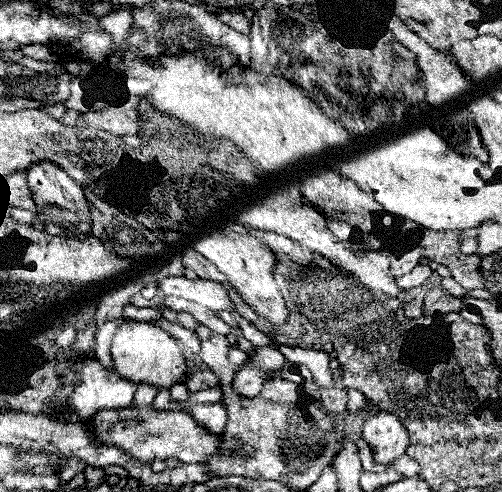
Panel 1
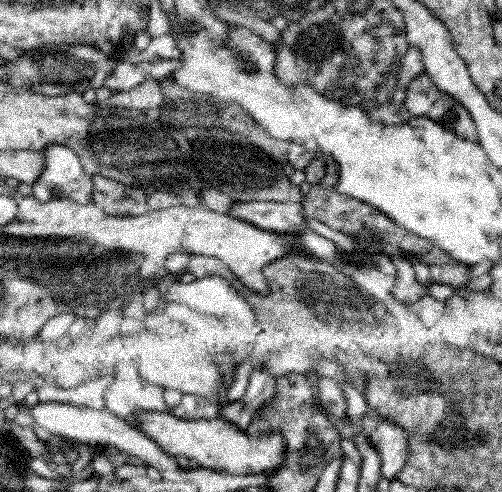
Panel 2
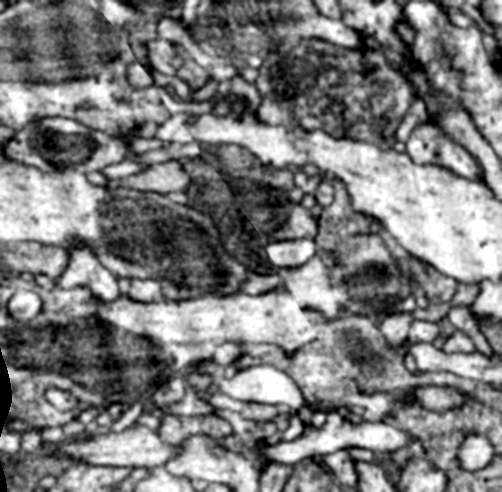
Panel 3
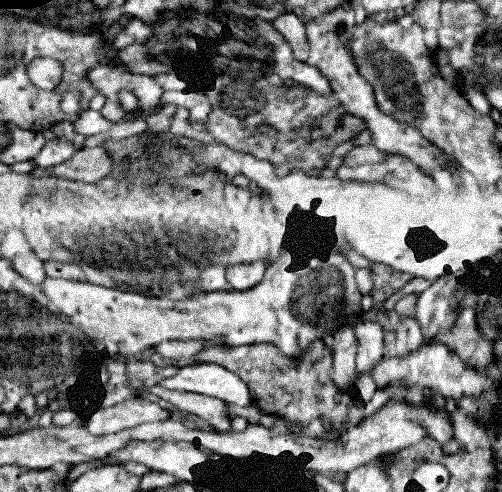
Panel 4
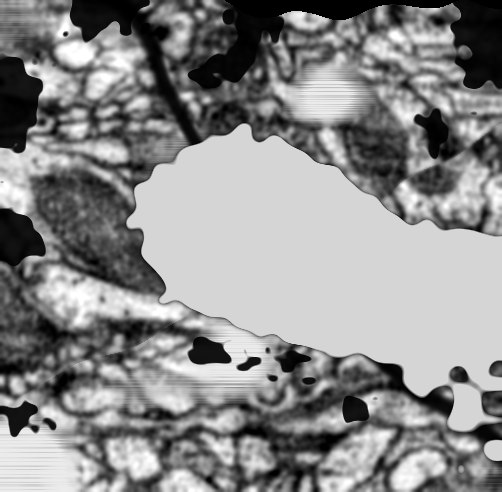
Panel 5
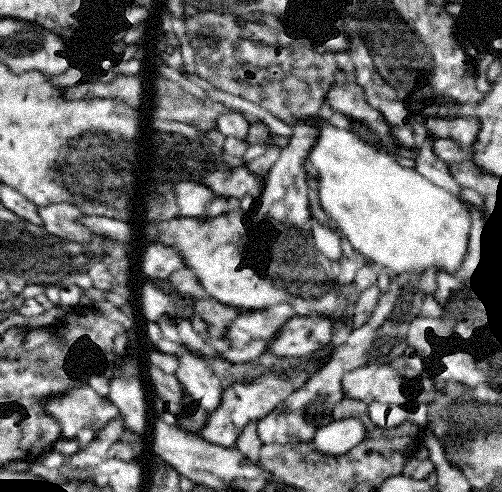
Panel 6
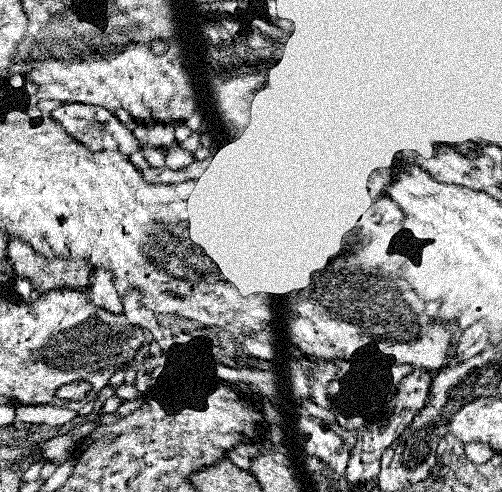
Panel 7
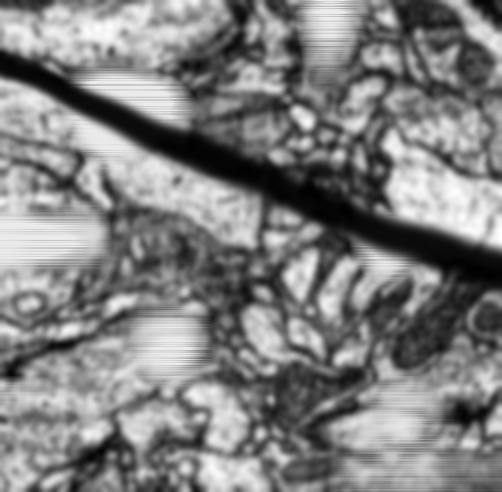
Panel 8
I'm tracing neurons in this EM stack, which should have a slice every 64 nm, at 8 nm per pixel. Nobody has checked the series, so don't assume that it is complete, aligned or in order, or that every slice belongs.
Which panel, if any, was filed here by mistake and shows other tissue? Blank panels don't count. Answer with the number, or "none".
none

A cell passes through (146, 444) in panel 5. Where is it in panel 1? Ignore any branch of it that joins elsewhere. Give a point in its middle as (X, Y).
(143, 352)

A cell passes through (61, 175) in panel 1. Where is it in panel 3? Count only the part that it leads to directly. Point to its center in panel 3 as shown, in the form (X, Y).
(84, 269)

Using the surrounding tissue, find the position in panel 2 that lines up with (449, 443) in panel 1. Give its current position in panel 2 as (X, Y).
(439, 474)

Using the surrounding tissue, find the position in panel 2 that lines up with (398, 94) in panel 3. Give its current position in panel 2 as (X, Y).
(399, 37)

